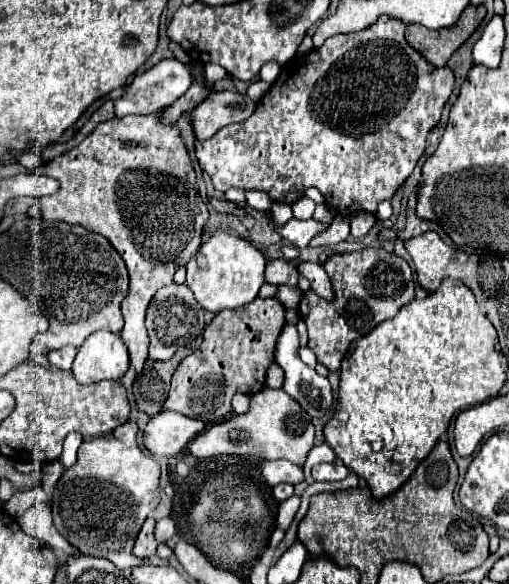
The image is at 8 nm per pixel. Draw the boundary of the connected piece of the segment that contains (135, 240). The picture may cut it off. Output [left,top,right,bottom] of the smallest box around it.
[35,109,209,389]

